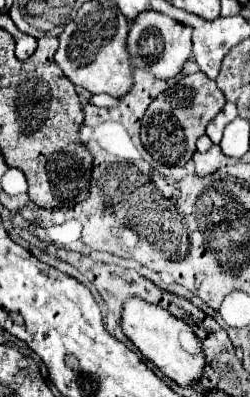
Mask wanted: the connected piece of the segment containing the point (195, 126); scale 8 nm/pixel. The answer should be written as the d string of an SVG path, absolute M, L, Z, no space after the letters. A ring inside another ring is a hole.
M201 72L189 74L151 102L141 122L141 144L161 164L185 166L185 162L195 154L197 138L205 134L205 126L213 116L221 112L223 106L225 96L211 78L207 78Z

